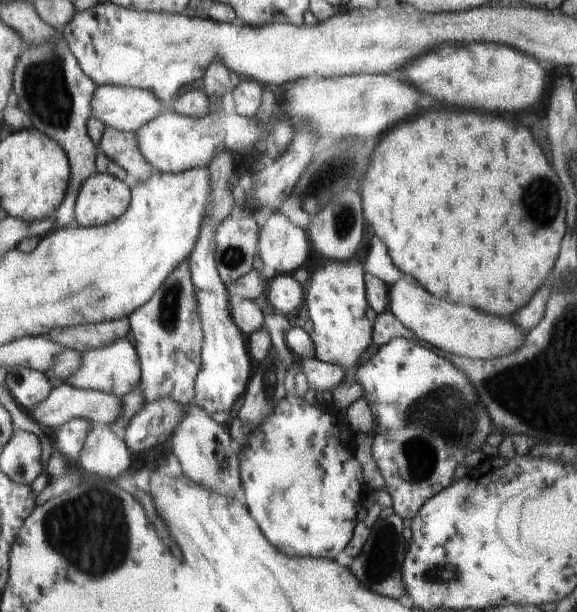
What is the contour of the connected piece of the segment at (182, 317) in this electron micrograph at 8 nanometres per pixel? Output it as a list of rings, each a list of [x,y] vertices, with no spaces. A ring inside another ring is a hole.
[[[185,260],[179,265],[158,288],[158,292],[145,305],[134,310],[128,320],[141,359],[141,382],[146,402],[169,397],[183,406],[193,400],[204,334],[190,275],[190,262]]]

